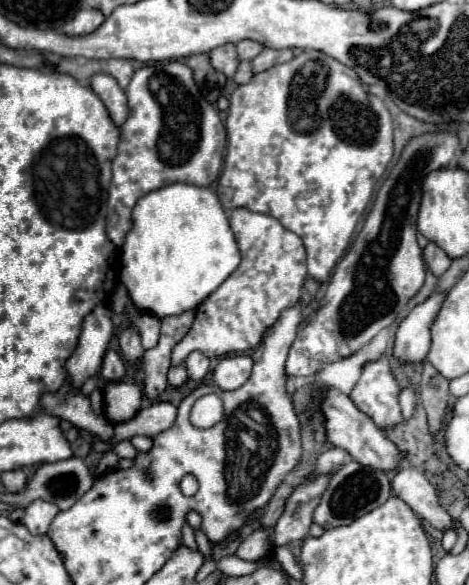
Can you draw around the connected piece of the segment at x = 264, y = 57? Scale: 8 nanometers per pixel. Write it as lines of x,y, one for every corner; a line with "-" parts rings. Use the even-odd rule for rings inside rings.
263,49
259,53
259,57
253,59
253,71
255,73
261,73
261,71
267,71
271,69
273,65
279,65
279,63
287,63
293,59
293,51
291,49

